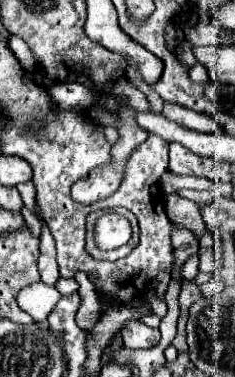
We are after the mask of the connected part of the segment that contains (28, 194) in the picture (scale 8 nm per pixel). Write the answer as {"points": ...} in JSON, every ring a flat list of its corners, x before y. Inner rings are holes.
{"points":[[29,181,29,183,21,183,21,185,17,185,17,189,19,189,19,193,21,193,21,197,23,197,23,203,25,203,25,207,41,221,41,223,45,223,43,221,43,217,37,213,37,203,35,203,35,187,33,187,33,183]]}

